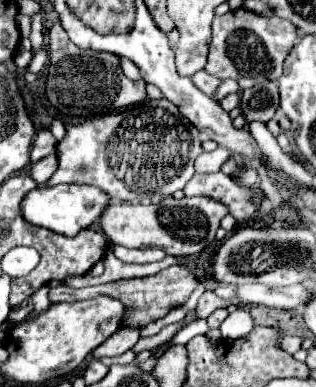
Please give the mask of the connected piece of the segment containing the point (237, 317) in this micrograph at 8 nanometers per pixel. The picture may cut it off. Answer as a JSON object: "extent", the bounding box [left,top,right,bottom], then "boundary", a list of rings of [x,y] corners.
{"extent":[221,308,253,340],"boundary":[[[237,308],[233,310],[221,324],[221,335],[223,340],[237,340],[243,338],[245,334],[249,334],[253,330],[253,320],[249,316],[249,312],[245,308]]]}

